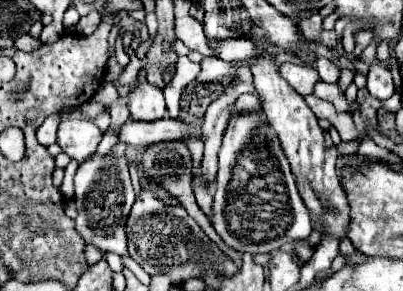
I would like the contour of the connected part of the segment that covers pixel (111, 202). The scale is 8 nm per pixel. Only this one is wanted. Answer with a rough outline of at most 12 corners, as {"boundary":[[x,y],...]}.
{"boundary":[[124,150],[90,156],[74,176],[78,234],[128,254],[136,200]]}

